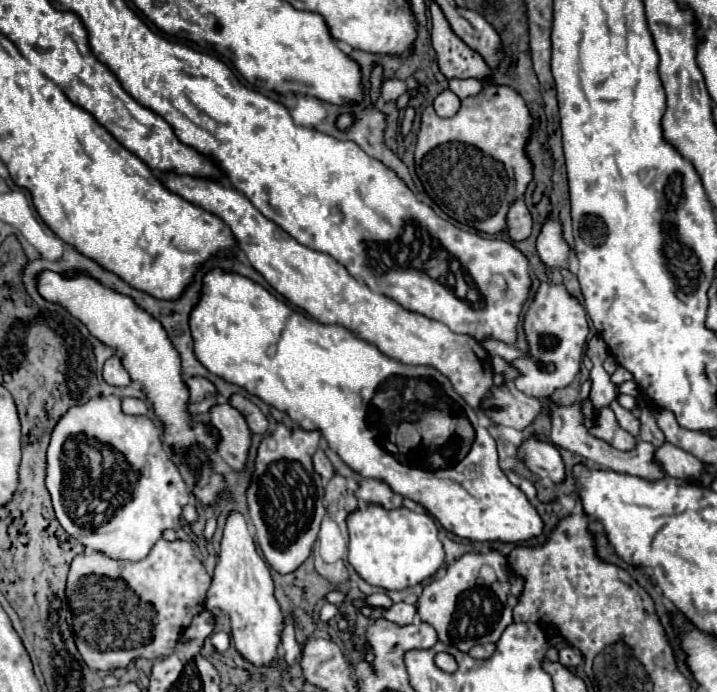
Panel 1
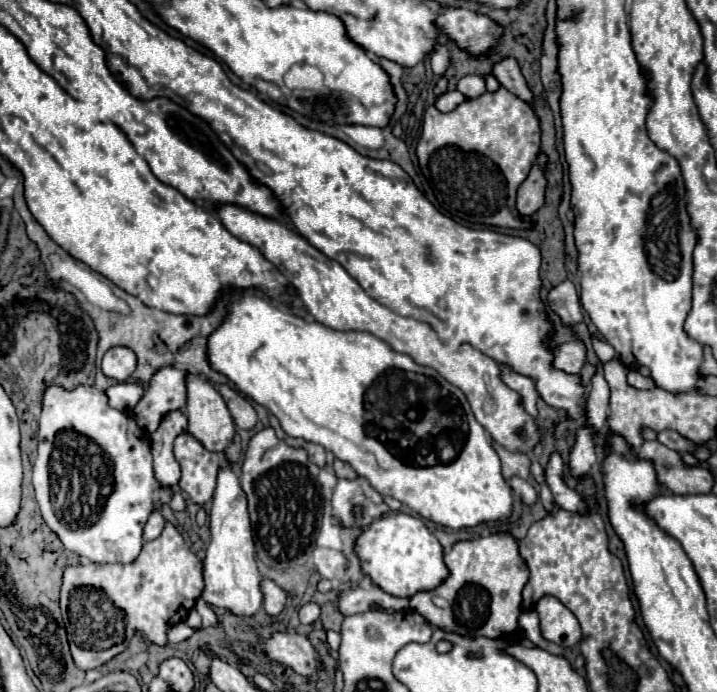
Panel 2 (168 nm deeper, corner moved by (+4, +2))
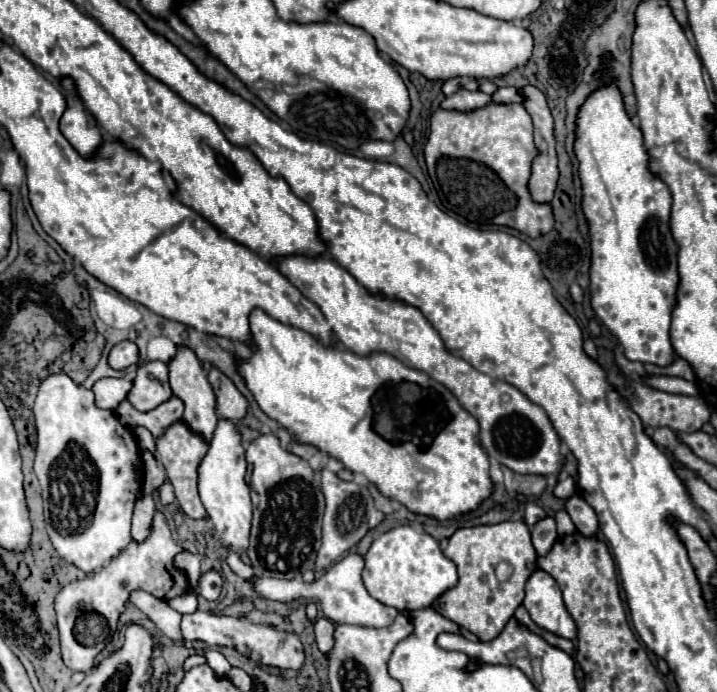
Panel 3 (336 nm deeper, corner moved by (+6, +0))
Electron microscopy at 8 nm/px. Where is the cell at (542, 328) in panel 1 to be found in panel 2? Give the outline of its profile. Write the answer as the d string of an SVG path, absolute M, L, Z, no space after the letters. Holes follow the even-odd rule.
M569 280L557 284L555 288L549 290L547 302L549 302L549 308L561 318L561 322L565 326L573 328L575 324L583 322L583 310L581 310L579 294Z

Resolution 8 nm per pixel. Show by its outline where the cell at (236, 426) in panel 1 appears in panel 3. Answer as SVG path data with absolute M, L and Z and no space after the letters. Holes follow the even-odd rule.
M177 346L177 354L169 360L167 368L169 368L169 384L171 384L171 390L173 390L173 396L177 396L177 398L181 398L185 402L185 416L183 416L183 420L187 422L187 426L193 432L201 434L205 440L211 440L219 416L215 412L213 388L211 388L211 384L207 380L207 374L205 374L201 362L197 360L195 352L191 348Z

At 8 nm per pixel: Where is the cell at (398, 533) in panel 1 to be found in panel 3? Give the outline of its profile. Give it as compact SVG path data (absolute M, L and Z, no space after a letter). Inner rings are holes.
M397 526L373 540L369 552L365 554L363 584L381 604L413 612L433 606L433 600L453 588L457 584L457 568L441 552L439 542L433 536L417 532L411 526Z

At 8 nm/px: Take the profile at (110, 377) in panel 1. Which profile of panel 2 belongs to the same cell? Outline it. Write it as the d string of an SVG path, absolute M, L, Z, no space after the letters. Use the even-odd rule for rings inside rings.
M117 346L117 348L111 348L105 356L103 356L103 374L107 378L113 378L117 382L125 382L131 378L131 374L135 372L135 366L137 366L137 358L135 354L129 350L129 348L123 348L123 346Z

